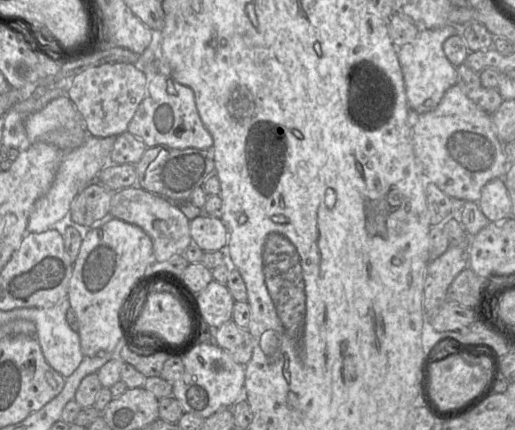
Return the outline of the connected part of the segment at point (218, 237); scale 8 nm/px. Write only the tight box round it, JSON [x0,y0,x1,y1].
[190,213,228,252]

